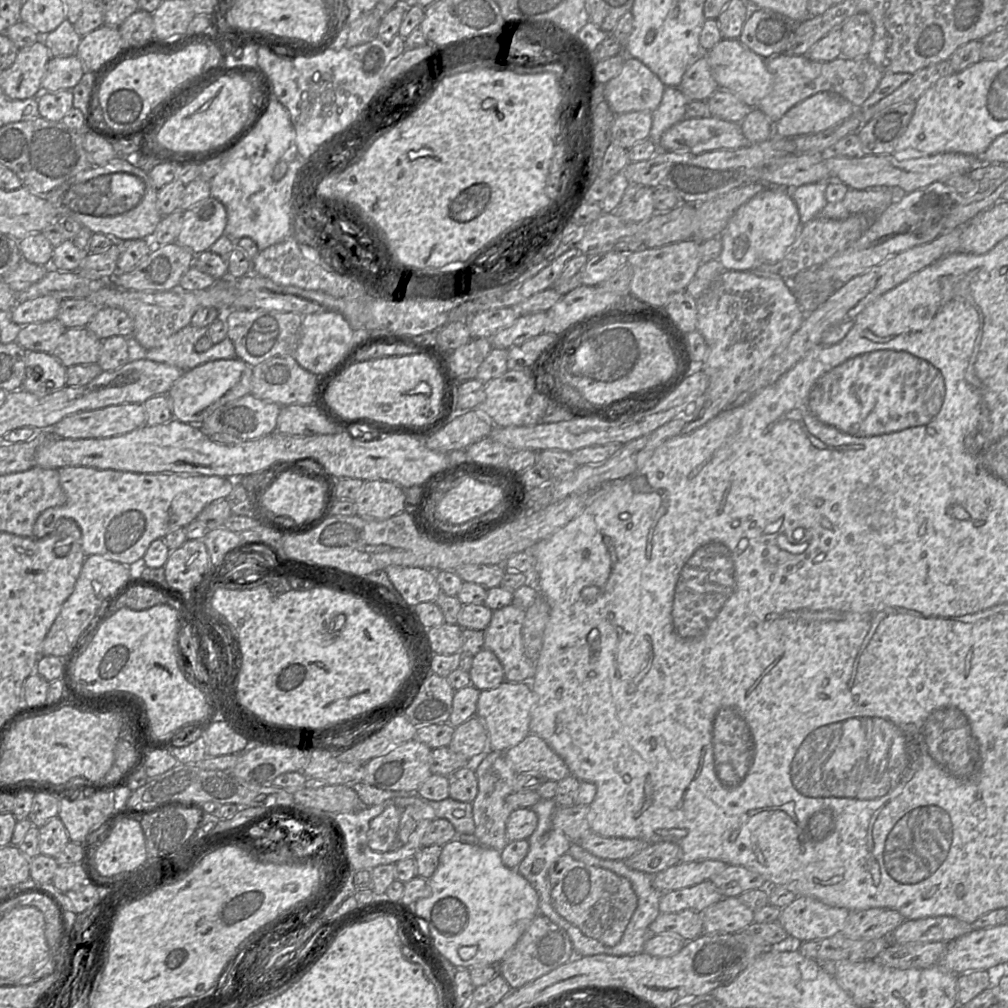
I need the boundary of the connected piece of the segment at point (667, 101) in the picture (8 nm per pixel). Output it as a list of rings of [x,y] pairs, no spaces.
[[[665,87],[659,106],[652,112],[652,127],[649,136],[658,149],[662,134],[686,118],[686,106],[689,102],[678,87]]]

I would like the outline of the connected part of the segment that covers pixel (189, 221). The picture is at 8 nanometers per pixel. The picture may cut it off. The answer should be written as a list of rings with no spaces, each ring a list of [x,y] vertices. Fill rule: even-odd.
[[[210,196],[183,211],[182,227],[176,242],[195,255],[209,250],[226,233],[227,210]]]

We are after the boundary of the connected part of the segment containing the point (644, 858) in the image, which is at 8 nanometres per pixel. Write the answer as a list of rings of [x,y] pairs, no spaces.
[[[662,841],[649,846],[624,860],[634,870],[656,874],[681,861],[680,847],[670,841]]]

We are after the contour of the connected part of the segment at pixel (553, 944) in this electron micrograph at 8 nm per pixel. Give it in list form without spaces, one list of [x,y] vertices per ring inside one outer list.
[[[538,914],[521,935],[516,944],[505,954],[497,965],[497,974],[518,989],[573,958],[573,948],[567,932],[553,923],[548,917]]]

